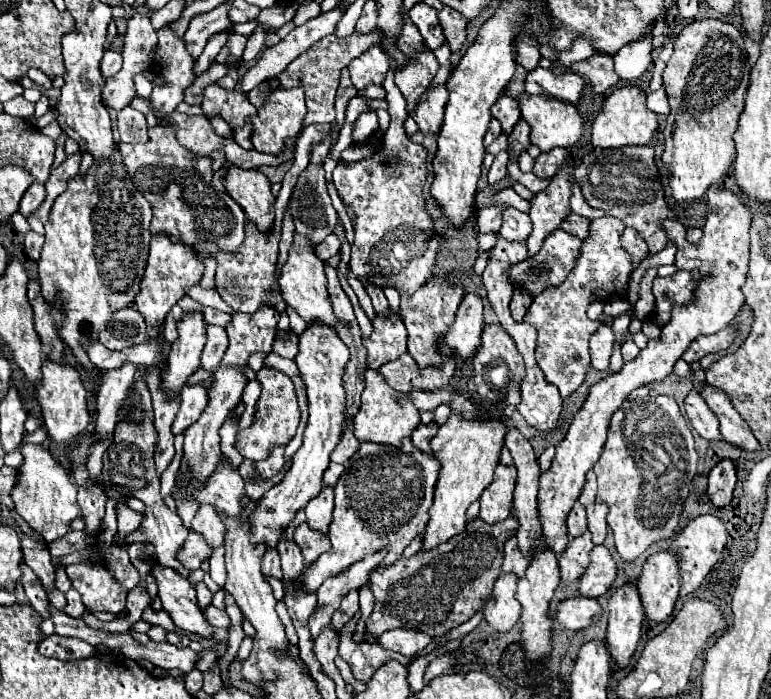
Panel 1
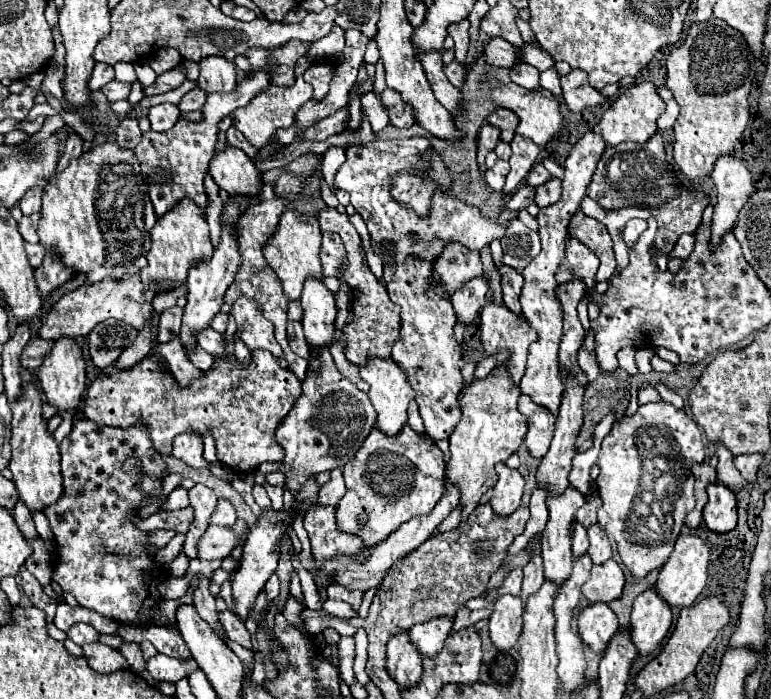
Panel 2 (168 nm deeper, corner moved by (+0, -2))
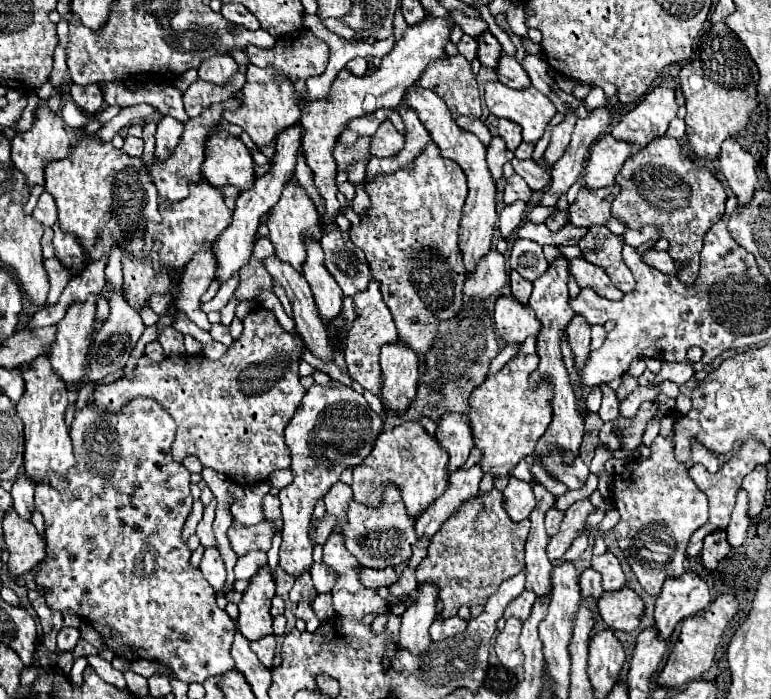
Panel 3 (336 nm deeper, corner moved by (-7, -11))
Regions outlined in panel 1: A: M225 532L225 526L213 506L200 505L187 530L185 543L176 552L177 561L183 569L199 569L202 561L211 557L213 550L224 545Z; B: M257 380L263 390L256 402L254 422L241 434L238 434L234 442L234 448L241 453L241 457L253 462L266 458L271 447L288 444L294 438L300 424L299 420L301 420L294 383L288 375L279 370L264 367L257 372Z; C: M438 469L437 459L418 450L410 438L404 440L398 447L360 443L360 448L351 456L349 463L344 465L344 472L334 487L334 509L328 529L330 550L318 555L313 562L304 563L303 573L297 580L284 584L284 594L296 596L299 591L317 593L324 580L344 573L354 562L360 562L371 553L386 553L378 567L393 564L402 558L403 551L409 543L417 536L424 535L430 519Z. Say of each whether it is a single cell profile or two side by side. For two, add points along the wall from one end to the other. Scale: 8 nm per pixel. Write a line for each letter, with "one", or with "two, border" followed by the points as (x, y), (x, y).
A: two, border (189, 530), (193, 529), (213, 549)
B: one
C: one

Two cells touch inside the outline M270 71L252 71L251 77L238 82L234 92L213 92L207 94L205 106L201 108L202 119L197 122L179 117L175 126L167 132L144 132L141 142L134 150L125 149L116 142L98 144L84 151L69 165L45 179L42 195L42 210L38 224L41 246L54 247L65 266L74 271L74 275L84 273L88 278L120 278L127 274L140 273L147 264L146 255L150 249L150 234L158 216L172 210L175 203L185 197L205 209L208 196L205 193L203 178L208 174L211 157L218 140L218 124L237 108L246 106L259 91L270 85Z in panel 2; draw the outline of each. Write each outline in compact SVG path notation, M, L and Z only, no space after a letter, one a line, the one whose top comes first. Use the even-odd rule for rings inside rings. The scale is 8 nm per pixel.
M252 71L251 77L238 82L234 92L213 92L207 94L205 106L201 108L202 119L197 122L179 117L175 126L167 132L144 132L141 142L134 148L135 156L140 160L140 167L144 181L148 187L149 197L158 216L172 210L175 203L185 197L205 209L208 196L205 193L203 178L208 174L211 157L218 140L218 124L225 116L229 116L237 108L246 106L259 91L266 90L270 85L270 71Z
M109 142L98 144L98 146L90 147L87 151L84 151L76 159L69 160L69 165L60 171L55 171L52 176L48 176L45 179L42 195L42 210L40 213L40 221L38 224L38 235L41 246L48 249L54 247L58 255L61 255L61 261L65 266L70 267L74 271L74 275L78 273L84 273L88 278L120 278L127 274L140 273L141 267L145 267L147 264L146 255L150 249L150 234L152 226L156 224L157 214L151 197L149 197L148 187L144 176L141 172L140 160L135 156L134 150L125 149L119 146L116 142Z

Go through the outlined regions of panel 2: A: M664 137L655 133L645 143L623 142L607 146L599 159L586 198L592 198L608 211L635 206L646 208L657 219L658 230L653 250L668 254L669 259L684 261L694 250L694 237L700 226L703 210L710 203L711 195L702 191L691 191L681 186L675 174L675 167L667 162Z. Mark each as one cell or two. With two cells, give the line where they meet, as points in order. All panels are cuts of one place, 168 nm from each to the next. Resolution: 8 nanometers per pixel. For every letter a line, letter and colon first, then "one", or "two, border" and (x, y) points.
A: two, border (692, 235), (690, 233), (682, 234), (674, 243), (669, 254)

